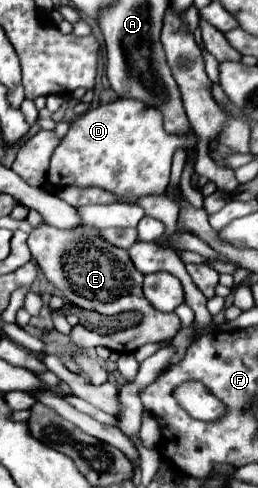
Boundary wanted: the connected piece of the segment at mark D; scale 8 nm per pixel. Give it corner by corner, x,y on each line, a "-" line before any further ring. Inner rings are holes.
118,98
116,102
102,104
94,110
88,110
78,120
70,124
70,130
62,138
60,146
54,150
48,170
48,182
54,188
60,186
100,186
118,194
124,202
134,202
146,194
162,194
170,182
170,164
176,148
196,148
196,134
192,138
176,138
176,134
168,134
160,122
160,114
156,110
148,110
144,102
136,102
134,98

